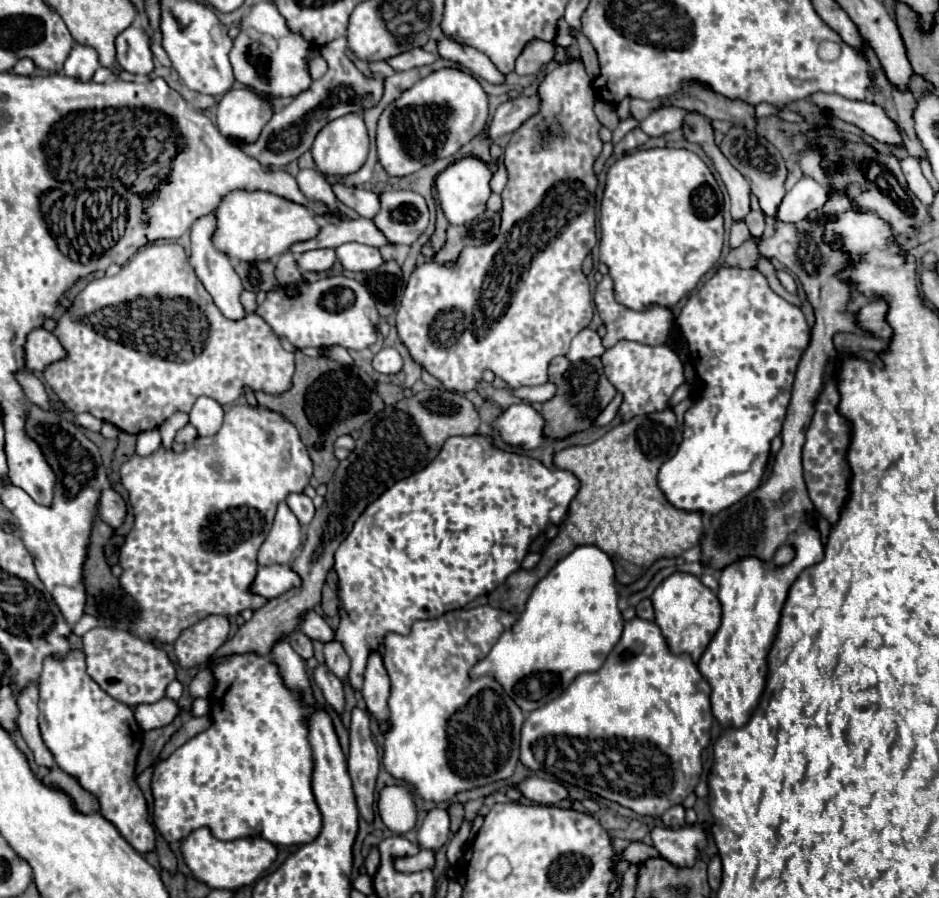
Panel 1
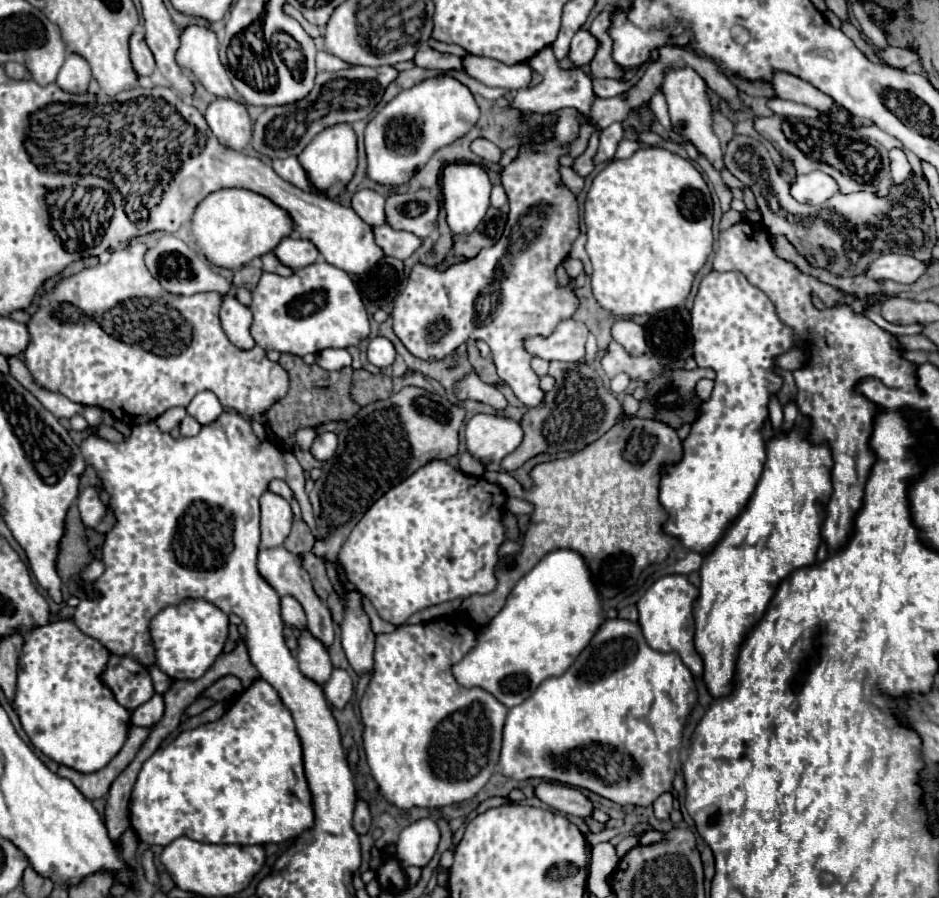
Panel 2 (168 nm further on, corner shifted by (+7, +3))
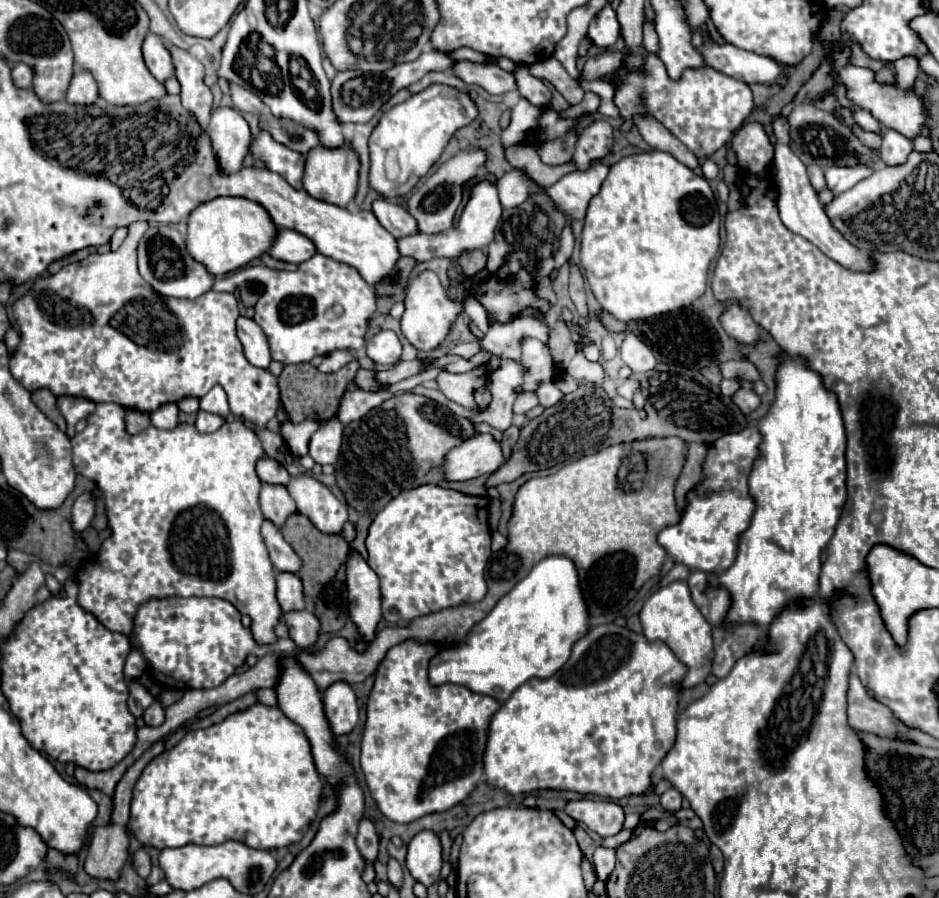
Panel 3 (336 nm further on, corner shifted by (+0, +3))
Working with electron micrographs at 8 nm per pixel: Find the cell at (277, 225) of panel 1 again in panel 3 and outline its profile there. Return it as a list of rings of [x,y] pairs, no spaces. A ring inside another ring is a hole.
[[[214,198],[200,204],[190,214],[186,248],[188,254],[204,264],[212,276],[224,276],[268,252],[272,236],[276,236],[276,226],[260,204],[244,198]]]

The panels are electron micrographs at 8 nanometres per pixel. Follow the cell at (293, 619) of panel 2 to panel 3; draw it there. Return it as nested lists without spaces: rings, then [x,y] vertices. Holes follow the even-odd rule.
[[[278,572],[276,574],[276,596],[284,612],[304,608],[302,582],[294,572]]]

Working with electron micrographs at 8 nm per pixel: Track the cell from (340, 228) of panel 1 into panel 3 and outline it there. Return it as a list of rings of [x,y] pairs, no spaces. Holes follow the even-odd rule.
[[[480,182],[478,186],[474,186],[472,196],[470,196],[460,220],[458,220],[458,226],[448,230],[448,236],[444,237],[441,233],[429,236],[419,232],[412,236],[406,236],[404,240],[398,240],[398,248],[400,248],[402,256],[412,256],[418,262],[432,260],[432,258],[456,260],[464,252],[488,248],[488,244],[494,240],[494,232],[496,232],[500,218],[502,218],[502,204],[498,200],[496,186],[490,182]]]

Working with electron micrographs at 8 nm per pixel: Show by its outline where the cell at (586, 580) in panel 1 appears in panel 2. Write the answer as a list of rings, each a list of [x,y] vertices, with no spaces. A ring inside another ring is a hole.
[[[555,550],[549,552],[529,574],[525,574],[513,592],[507,598],[505,608],[489,622],[489,630],[479,636],[479,644],[453,666],[457,682],[465,688],[479,686],[491,692],[507,708],[527,700],[541,682],[551,676],[561,676],[569,664],[589,646],[589,640],[603,624],[601,612],[601,594],[591,578],[591,572],[585,564],[585,558],[573,550]]]

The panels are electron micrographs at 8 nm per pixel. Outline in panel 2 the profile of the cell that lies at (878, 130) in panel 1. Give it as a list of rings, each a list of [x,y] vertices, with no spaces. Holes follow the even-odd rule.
[[[777,72],[773,76],[773,86],[777,92],[777,98],[783,100],[791,100],[791,102],[799,102],[805,106],[811,106],[819,112],[829,112],[833,110],[835,100],[831,100],[827,94],[823,94],[821,90],[817,90],[813,84],[787,74],[787,72]]]

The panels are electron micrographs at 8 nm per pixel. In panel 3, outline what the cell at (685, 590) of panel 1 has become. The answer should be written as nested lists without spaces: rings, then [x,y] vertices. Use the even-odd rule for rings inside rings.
[[[672,582],[654,592],[640,610],[640,622],[648,642],[654,642],[656,638],[666,642],[674,656],[686,666],[686,676],[678,684],[680,688],[692,688],[706,680],[712,670],[712,628],[708,628],[708,622],[692,604],[686,582]]]

